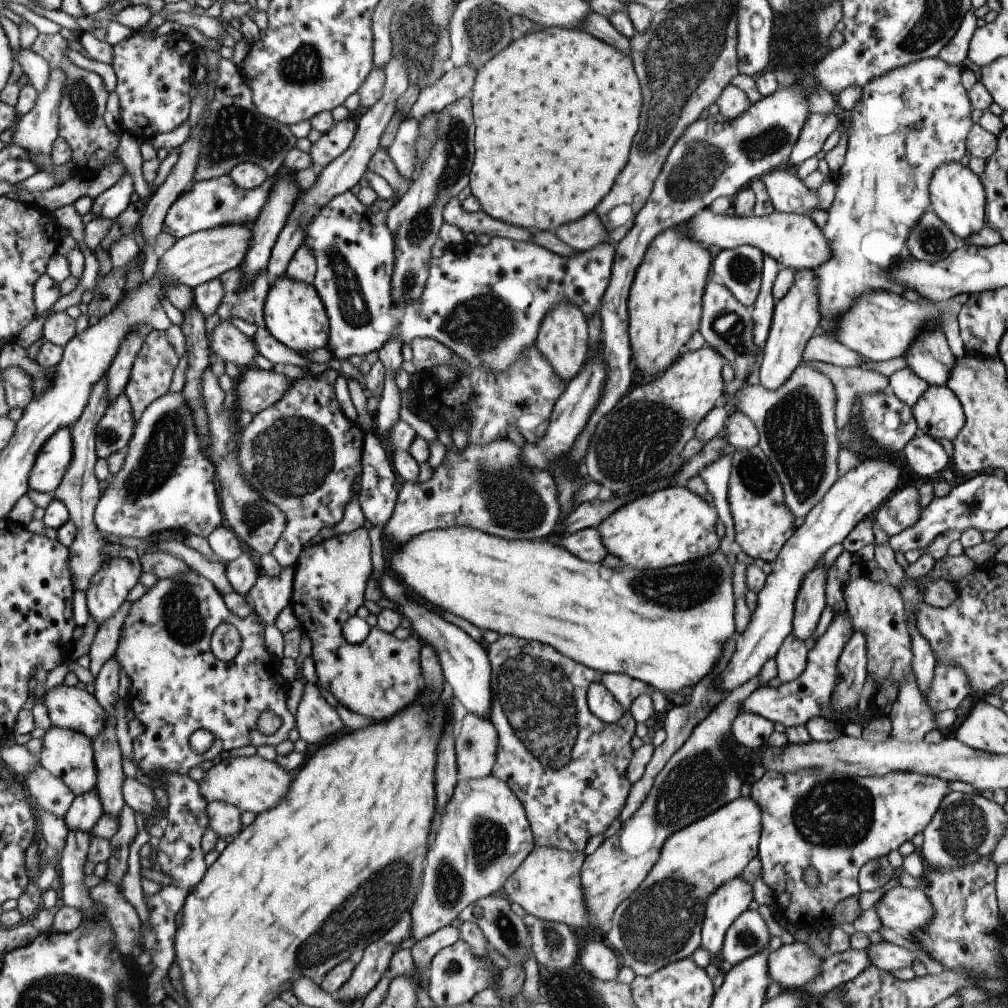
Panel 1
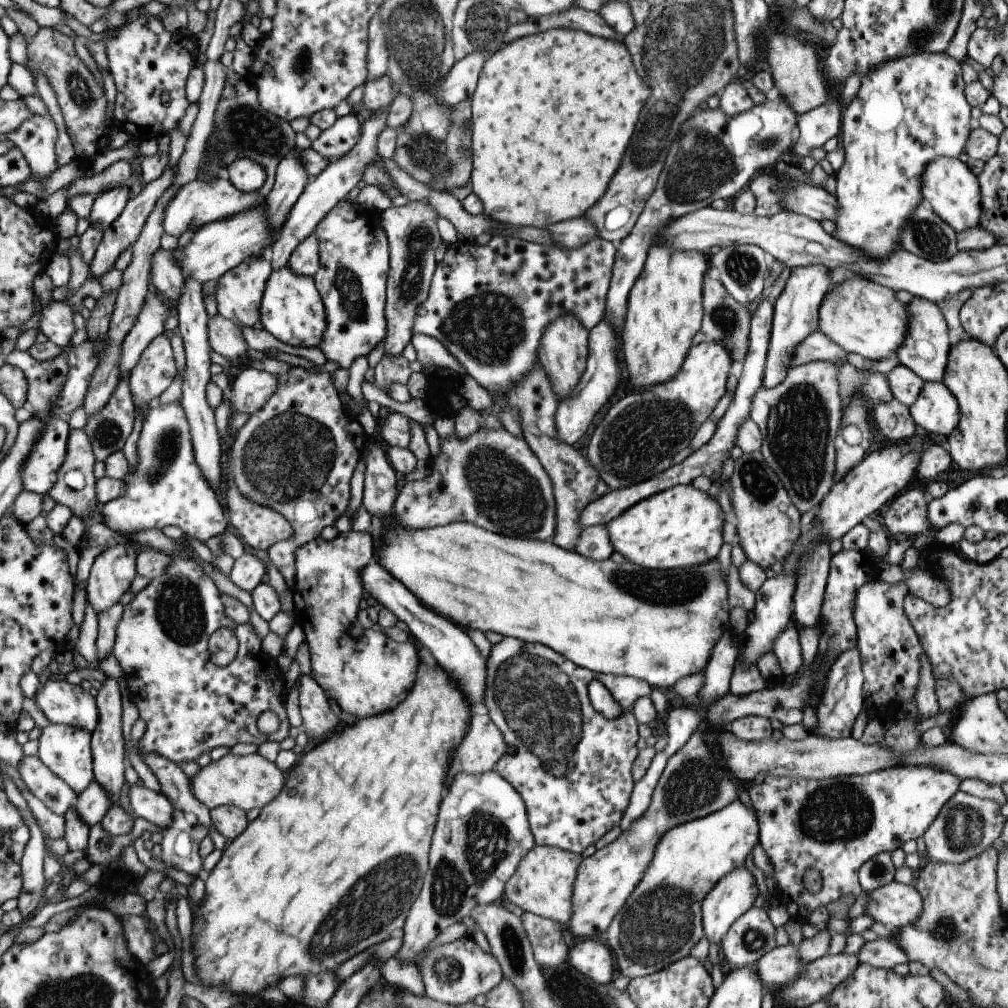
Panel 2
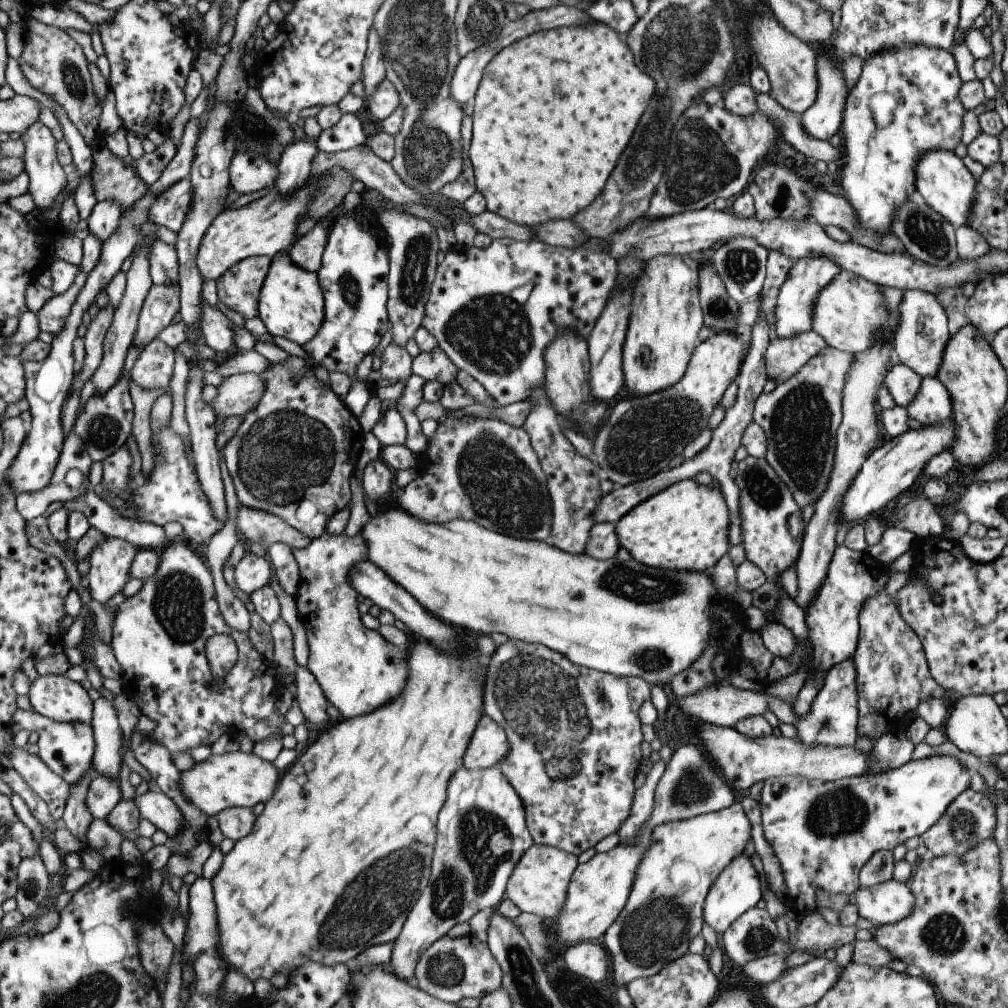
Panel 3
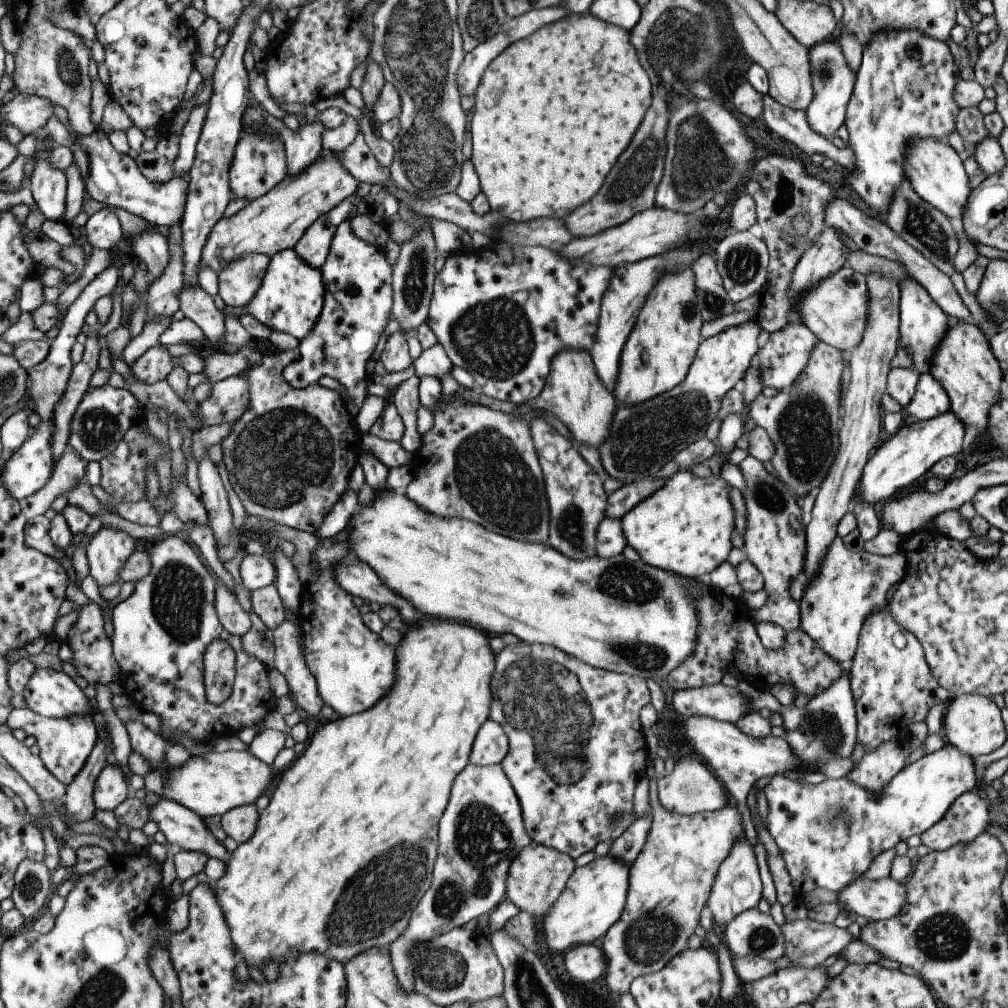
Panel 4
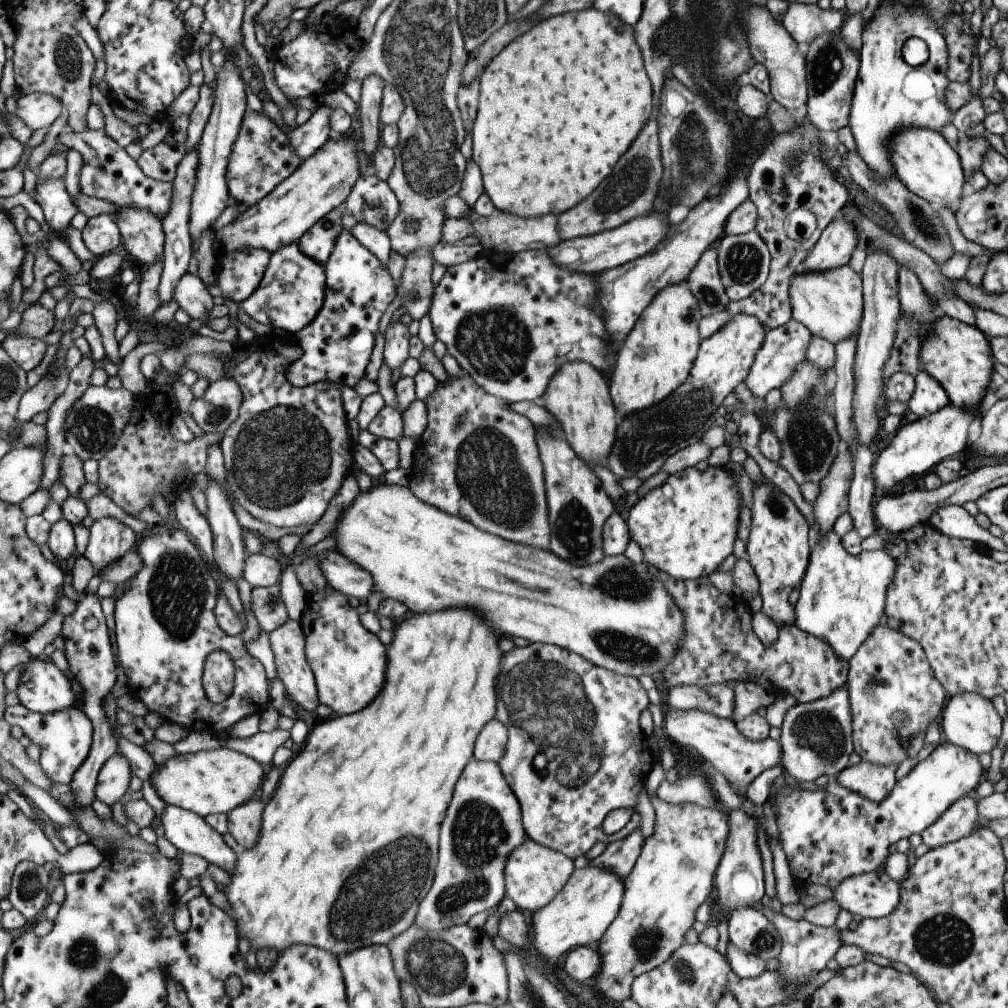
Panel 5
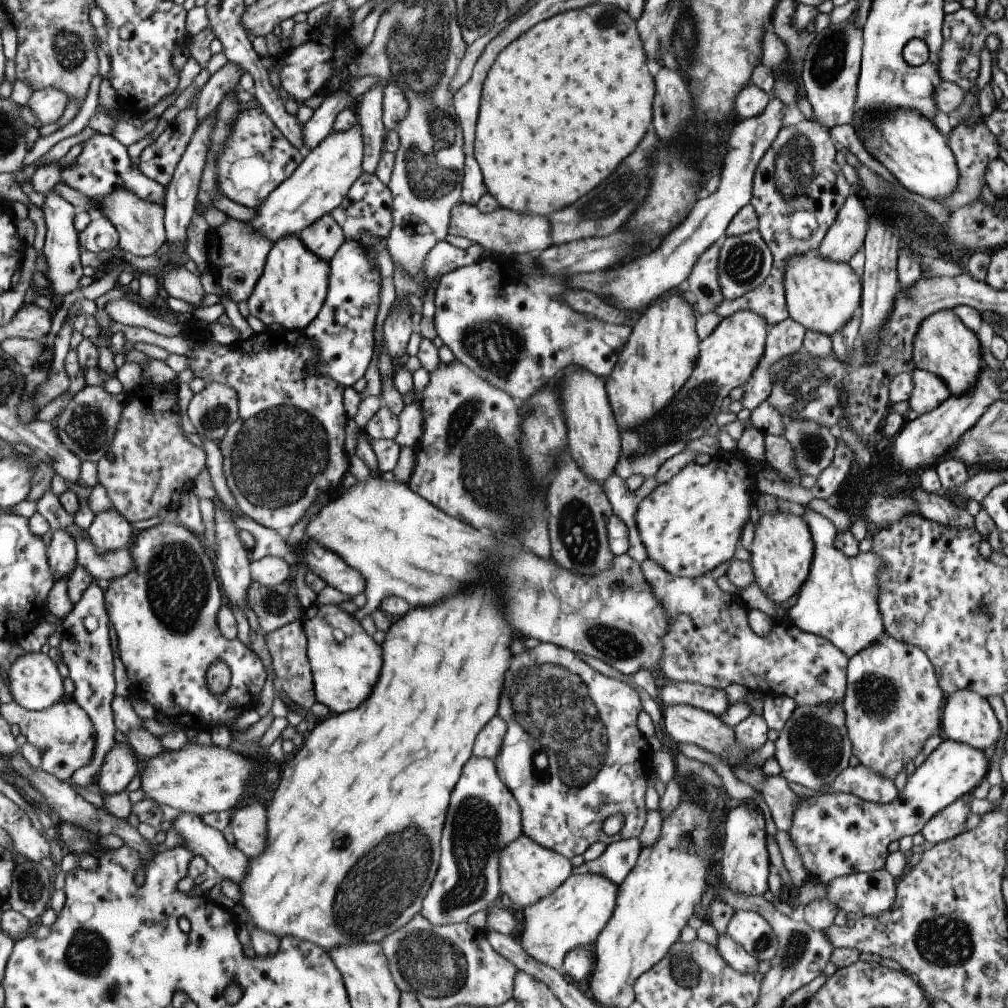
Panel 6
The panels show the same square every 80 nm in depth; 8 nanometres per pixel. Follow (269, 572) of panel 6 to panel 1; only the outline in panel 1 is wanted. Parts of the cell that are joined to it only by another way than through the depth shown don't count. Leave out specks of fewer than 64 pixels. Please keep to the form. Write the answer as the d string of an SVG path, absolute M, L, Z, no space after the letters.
M247 549L224 566L226 579L235 593L245 595L261 572L256 557Z

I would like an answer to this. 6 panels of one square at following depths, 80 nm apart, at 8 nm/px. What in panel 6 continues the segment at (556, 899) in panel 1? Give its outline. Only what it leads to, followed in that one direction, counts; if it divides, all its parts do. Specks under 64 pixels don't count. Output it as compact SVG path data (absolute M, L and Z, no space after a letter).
M521 833L514 841L508 842L498 858L500 892L508 896L512 907L523 908L536 903L541 897L553 892L567 877L572 866L559 853L546 849Z

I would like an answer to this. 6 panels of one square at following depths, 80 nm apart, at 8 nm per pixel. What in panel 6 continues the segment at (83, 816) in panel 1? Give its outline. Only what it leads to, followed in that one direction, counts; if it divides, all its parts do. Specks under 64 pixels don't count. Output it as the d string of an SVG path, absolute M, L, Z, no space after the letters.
M115 742L99 767L97 792L105 796L125 790L127 783L138 770L136 757L128 743Z

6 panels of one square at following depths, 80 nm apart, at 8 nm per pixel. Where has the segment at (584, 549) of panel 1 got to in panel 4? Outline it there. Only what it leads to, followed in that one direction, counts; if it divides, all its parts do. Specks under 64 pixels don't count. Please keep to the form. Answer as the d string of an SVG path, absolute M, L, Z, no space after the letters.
M605 517L597 525L595 533L596 556L609 558L617 556L627 545L620 519Z

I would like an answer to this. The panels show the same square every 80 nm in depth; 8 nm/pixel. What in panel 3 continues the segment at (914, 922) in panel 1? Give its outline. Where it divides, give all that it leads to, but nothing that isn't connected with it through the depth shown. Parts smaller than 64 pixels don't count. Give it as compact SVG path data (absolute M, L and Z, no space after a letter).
M891 879L871 888L859 885L854 904L859 917L879 927L905 918L913 910L914 899L907 884Z

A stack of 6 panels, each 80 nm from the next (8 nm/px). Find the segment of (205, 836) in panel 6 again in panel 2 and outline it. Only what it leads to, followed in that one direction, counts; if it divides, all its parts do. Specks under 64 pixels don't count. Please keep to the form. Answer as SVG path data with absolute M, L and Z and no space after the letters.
M131 784L127 786L127 800L135 817L161 826L161 829L169 825L170 804L160 792L153 792L143 785Z

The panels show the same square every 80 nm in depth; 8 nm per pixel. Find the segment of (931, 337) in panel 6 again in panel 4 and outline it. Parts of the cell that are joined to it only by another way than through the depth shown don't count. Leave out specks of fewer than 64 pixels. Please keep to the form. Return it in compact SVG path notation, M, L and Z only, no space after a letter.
M959 321L954 326L950 326L950 327L947 326L943 338L940 338L937 348L935 348L935 350L932 352L928 370L929 370L928 373L941 385L941 388L943 388L943 390L945 390L945 392L947 393L947 398L949 399L949 411L951 411L956 416L956 418L959 419L964 424L965 428L967 426L976 426L978 433L974 442L977 443L977 438L980 434L983 433L985 436L984 430L986 429L986 424L988 423L989 407L995 404L999 399L1003 398L1001 396L1001 388L1003 384L1003 380L1002 380L1003 371L1000 369L1000 366L997 364L997 359L993 356L991 347L989 346L988 340L985 339L985 335L983 334L982 330L979 327L976 327L975 325L964 323L962 321Z

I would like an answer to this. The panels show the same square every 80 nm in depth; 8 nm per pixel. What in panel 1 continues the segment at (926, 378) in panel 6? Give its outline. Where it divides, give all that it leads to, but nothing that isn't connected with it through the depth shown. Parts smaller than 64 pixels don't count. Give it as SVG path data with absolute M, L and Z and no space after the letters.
M928 385L910 411L916 427L936 440L955 438L964 423L961 403L945 385Z

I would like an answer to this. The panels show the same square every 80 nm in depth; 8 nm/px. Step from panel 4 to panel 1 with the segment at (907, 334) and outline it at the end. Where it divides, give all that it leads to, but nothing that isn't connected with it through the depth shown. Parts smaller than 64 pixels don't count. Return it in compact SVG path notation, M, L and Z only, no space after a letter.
M939 325L923 329L903 353L906 366L928 385L942 387L955 357Z

